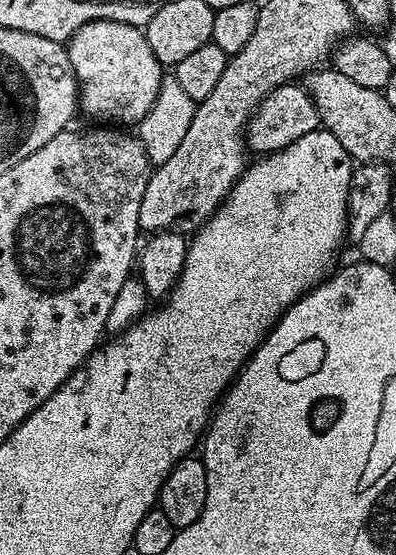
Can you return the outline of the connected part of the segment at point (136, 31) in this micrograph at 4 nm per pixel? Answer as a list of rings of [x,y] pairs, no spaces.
[[[90,21],[72,35],[65,48],[79,82],[79,109],[96,117],[96,122],[131,127],[153,107],[165,69],[153,55],[153,47],[149,47],[146,32],[140,26]]]

